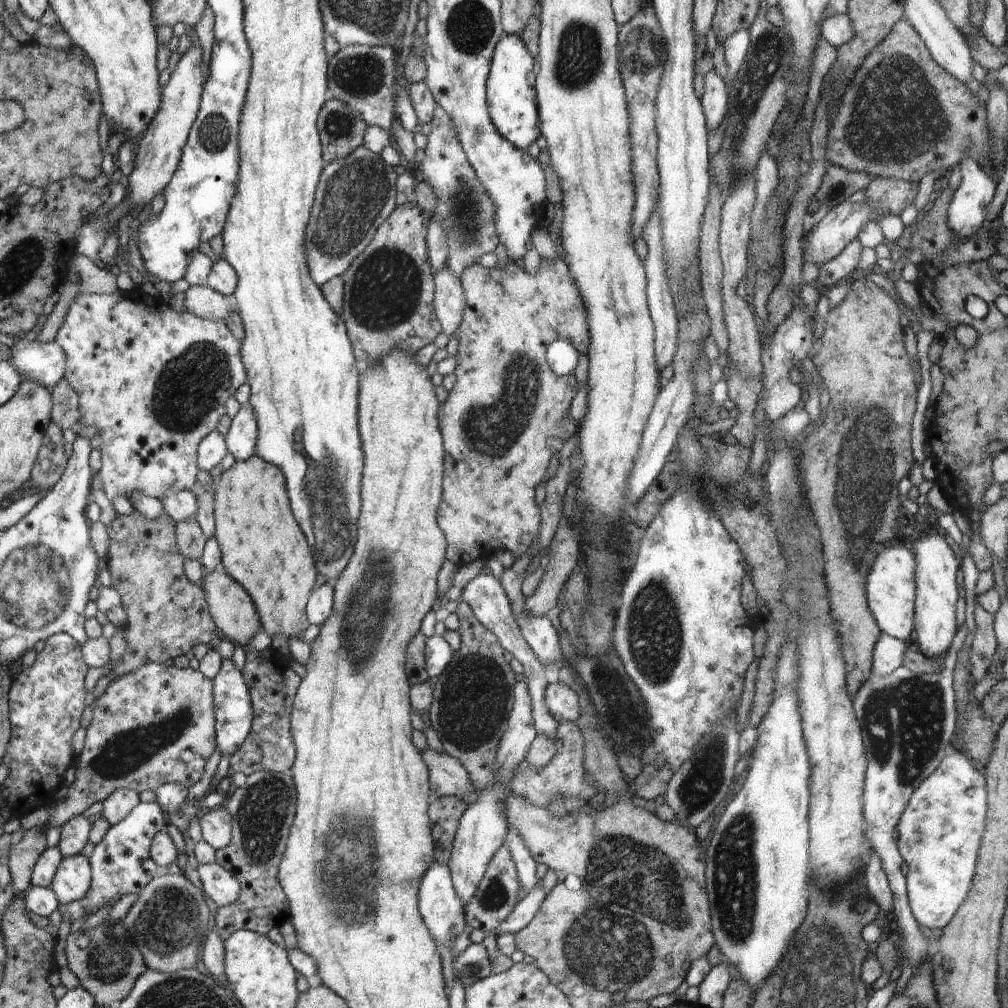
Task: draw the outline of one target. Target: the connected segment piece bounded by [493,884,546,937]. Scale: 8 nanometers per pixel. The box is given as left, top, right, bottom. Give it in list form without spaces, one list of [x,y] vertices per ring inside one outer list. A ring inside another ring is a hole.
[[[541,884],[534,887],[532,892],[522,895],[518,904],[512,909],[512,914],[494,930],[494,936],[498,937],[500,934],[516,934],[518,930],[526,928],[530,924],[532,917],[540,910],[542,901],[545,898],[545,890],[542,889]]]

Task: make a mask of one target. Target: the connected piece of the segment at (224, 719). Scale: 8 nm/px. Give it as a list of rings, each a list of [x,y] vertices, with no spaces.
[[[223,659],[220,670],[212,680],[214,684],[214,697],[216,704],[217,732],[221,756],[232,756],[251,729],[253,721],[253,706],[243,674],[236,668],[232,659]]]

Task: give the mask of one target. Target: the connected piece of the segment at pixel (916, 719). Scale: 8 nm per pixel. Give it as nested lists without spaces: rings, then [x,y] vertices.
[[[965,621],[960,628],[952,638],[939,673],[915,673],[906,665],[900,665],[892,674],[884,676],[871,670],[851,698],[868,759],[863,792],[865,836],[886,873],[893,896],[892,926],[896,935],[902,938],[903,957],[908,960],[914,975],[929,960],[932,952],[928,939],[910,910],[907,882],[900,869],[904,861],[897,847],[894,830],[912,793],[938,768],[952,747],[957,728],[953,672],[958,662],[958,652],[969,633]]]

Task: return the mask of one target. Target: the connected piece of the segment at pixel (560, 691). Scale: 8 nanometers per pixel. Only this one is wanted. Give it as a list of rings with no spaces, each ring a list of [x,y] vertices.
[[[560,682],[551,683],[545,688],[544,694],[546,708],[558,722],[579,722],[581,710],[578,696],[569,686]]]

